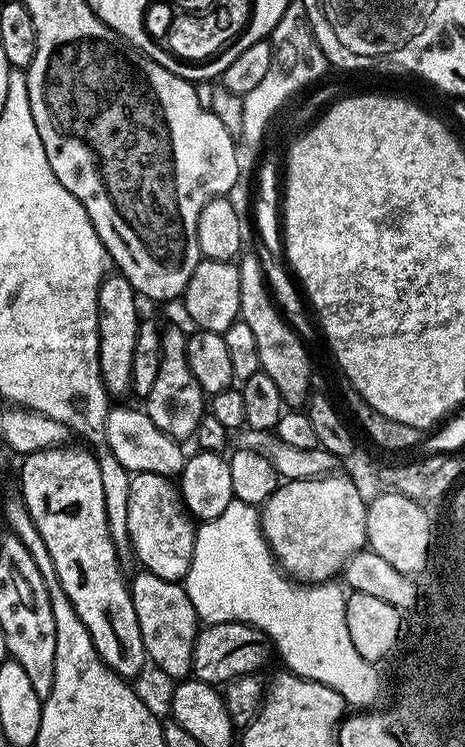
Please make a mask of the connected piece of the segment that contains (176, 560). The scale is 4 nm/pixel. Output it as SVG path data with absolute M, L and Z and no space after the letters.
M138 472L131 475L126 522L128 539L133 551L136 550L140 566L158 578L181 583L185 574L189 572L190 562L193 561L196 526L180 496L179 487L169 477L153 472Z

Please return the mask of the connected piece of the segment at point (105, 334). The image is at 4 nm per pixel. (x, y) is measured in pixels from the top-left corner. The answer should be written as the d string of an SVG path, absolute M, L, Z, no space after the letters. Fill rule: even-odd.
M109 274L104 277L98 290L98 330L100 331L100 377L109 397L129 395L132 392L132 375L134 374L134 342L142 323L140 308L136 305L138 293L130 286L125 276Z

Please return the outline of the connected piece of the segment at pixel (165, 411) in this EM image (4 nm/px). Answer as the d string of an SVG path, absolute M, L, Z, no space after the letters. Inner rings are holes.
M164 328L160 333L160 365L146 397L148 417L158 426L158 430L168 433L176 440L184 442L195 437L198 422L206 415L206 393L198 386L198 378L190 374L186 358L188 336L180 328Z

